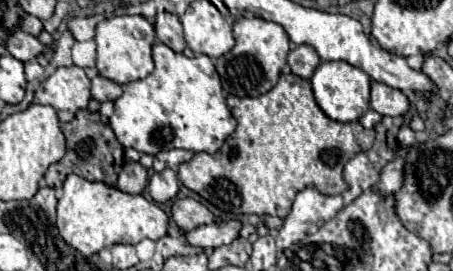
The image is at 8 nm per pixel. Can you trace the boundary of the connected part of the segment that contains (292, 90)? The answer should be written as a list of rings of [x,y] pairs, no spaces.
[[[280,75],[278,83],[260,97],[228,97],[228,107],[236,117],[238,125],[234,135],[226,139],[222,149],[214,155],[210,153],[196,153],[188,163],[178,167],[178,179],[200,197],[210,201],[222,211],[234,215],[278,215],[286,217],[292,201],[298,191],[306,185],[324,185],[324,195],[338,195],[346,191],[348,185],[342,179],[342,169],[348,159],[352,159],[360,151],[368,151],[374,143],[374,129],[364,129],[358,121],[356,123],[336,123],[324,115],[324,111],[314,101],[314,93],[310,81],[298,75]]]

